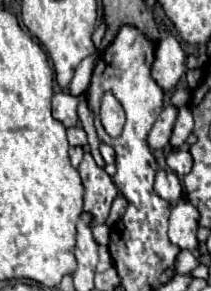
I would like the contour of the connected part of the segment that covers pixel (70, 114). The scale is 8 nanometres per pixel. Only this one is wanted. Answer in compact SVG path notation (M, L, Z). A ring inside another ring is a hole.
M68 91L56 93L54 99L52 99L52 117L54 117L56 121L60 121L66 129L68 129L68 127L76 127L76 125L78 125L76 107L78 107L80 101L84 101L84 95L72 97Z

